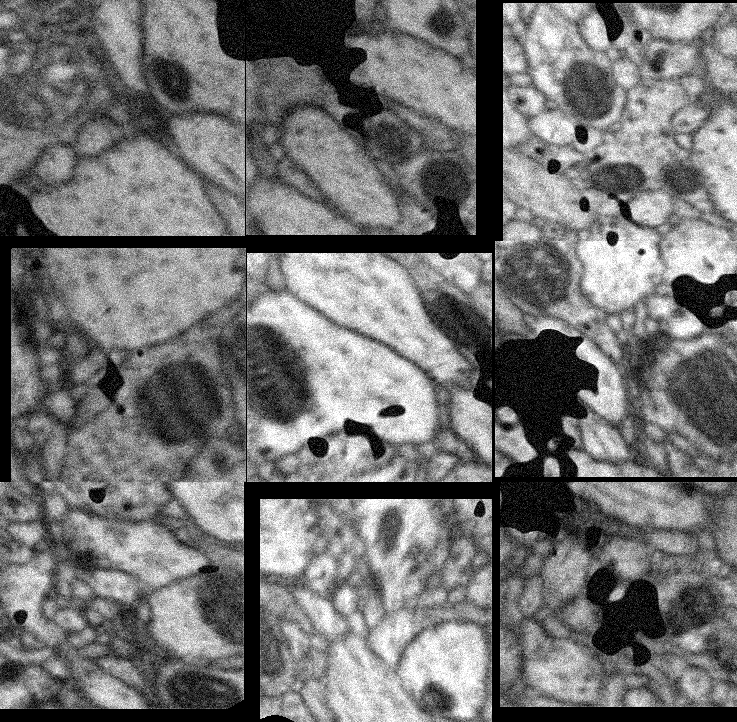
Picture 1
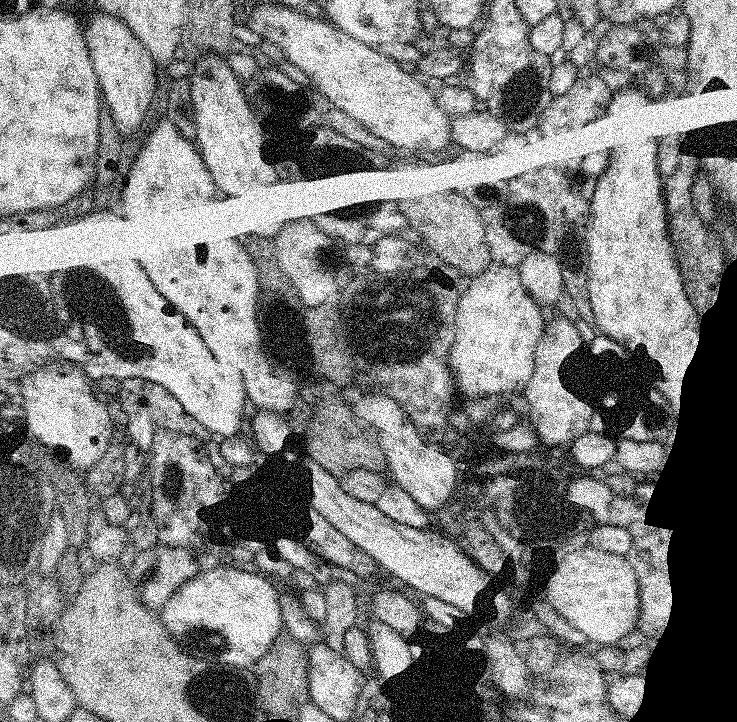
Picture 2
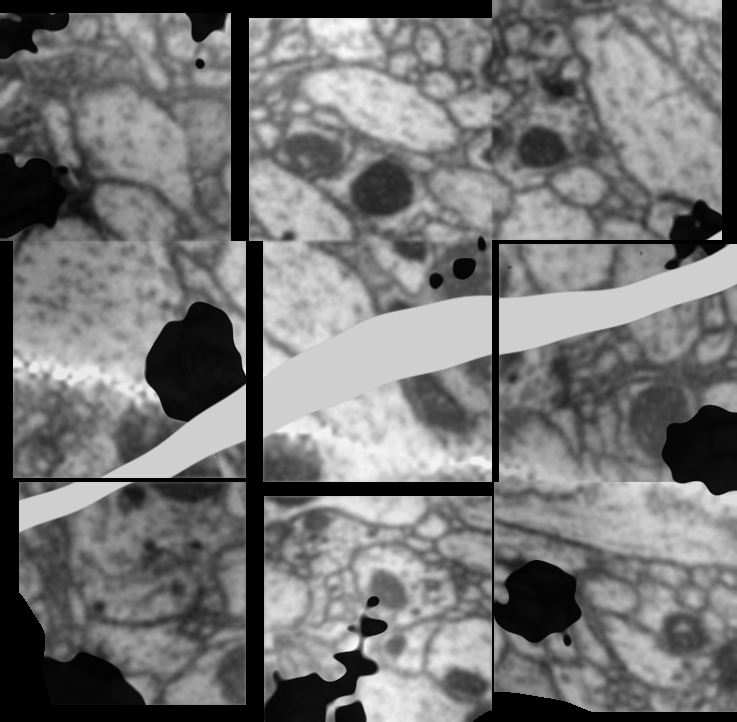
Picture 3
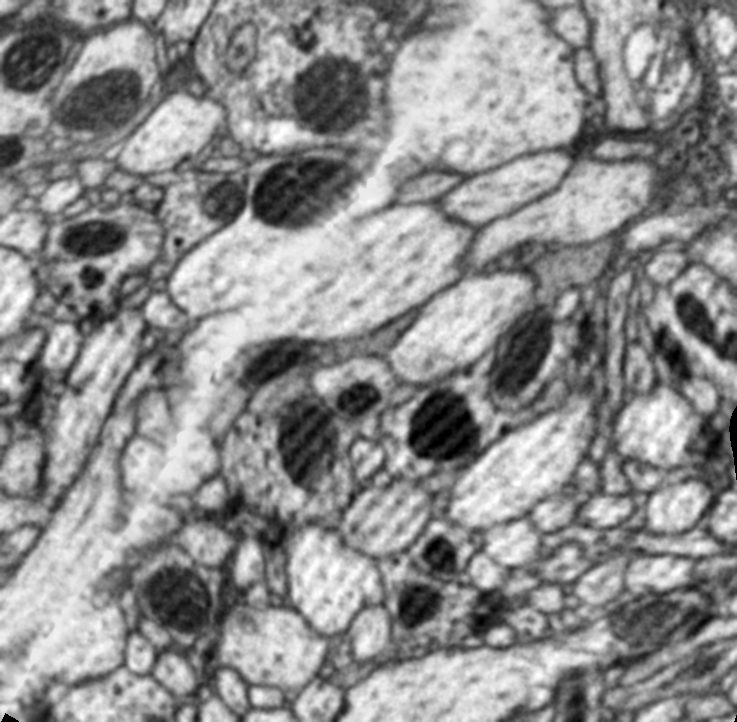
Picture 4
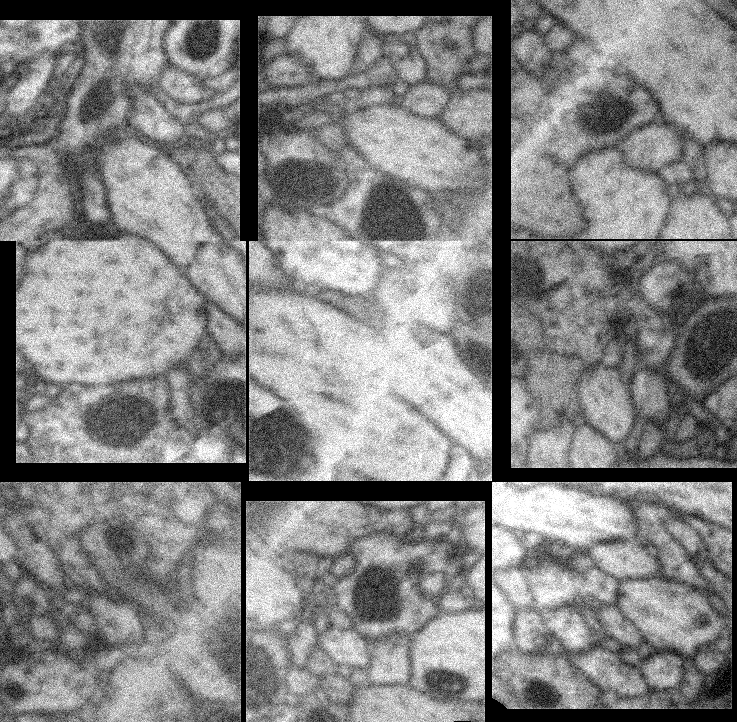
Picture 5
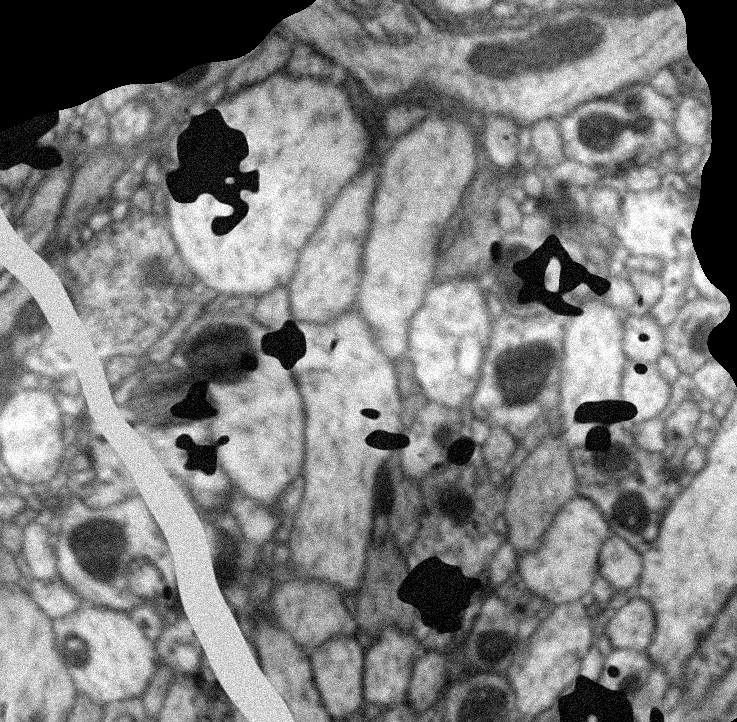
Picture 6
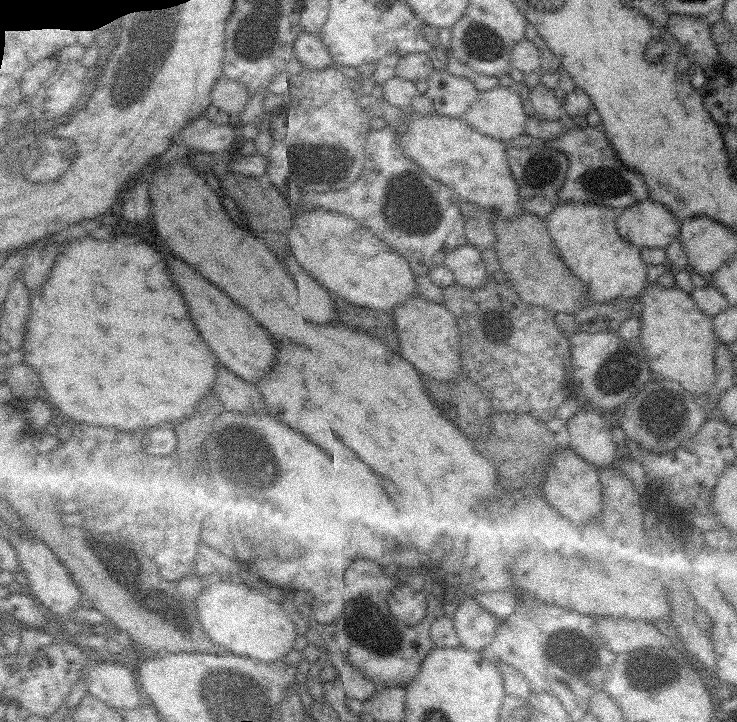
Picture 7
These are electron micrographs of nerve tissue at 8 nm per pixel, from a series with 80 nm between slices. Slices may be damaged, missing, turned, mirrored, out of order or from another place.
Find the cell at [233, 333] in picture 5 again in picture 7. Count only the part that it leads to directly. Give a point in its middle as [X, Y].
[237, 395]

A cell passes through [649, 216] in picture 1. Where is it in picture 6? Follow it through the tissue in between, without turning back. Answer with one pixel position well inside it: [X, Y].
[621, 565]

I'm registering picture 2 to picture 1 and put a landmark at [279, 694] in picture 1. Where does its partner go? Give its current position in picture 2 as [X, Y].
[3, 582]

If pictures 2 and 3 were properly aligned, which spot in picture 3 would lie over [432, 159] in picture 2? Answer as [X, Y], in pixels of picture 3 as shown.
[445, 152]

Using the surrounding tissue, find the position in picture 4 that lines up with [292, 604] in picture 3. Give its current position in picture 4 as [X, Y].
[153, 152]

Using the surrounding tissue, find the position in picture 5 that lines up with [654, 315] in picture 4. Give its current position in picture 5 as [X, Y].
[219, 72]

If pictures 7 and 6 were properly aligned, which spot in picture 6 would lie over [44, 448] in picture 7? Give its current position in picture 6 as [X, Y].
[135, 206]

